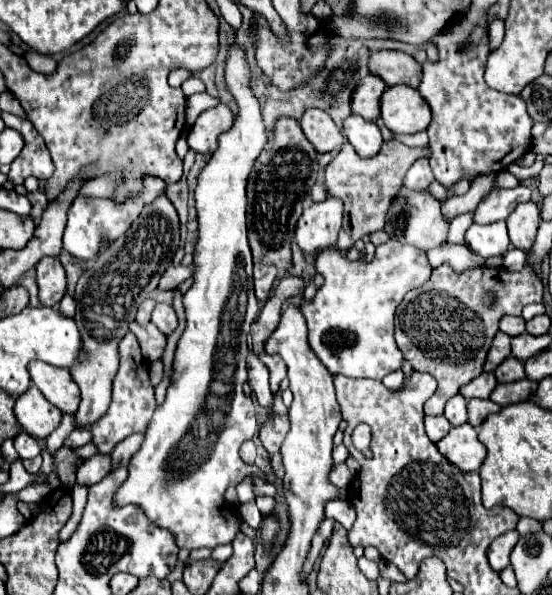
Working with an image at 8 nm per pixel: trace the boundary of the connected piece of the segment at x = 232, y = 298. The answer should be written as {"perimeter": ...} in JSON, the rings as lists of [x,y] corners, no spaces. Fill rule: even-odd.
{"perimeter":[[[233,42],[227,58],[225,82],[239,104],[239,114],[231,130],[221,134],[219,148],[213,152],[209,164],[199,174],[199,182],[195,188],[197,212],[199,212],[199,240],[195,246],[195,282],[183,294],[187,326],[179,338],[175,360],[173,360],[173,382],[167,388],[165,402],[155,410],[149,430],[145,432],[145,440],[139,452],[129,462],[129,476],[121,484],[115,494],[115,506],[139,504],[143,512],[161,528],[167,528],[175,534],[179,548],[215,548],[219,544],[233,542],[239,532],[239,520],[235,508],[225,504],[227,486],[237,486],[247,474],[256,474],[267,482],[265,474],[255,465],[246,464],[239,458],[239,448],[245,440],[251,440],[257,432],[255,406],[251,398],[243,394],[243,384],[247,382],[247,334],[251,322],[259,314],[255,290],[253,290],[253,264],[251,264],[251,248],[247,242],[247,226],[245,226],[245,186],[249,172],[257,154],[263,150],[267,142],[267,130],[261,120],[259,102],[249,86],[251,72],[245,62],[245,52]],[[195,420],[201,420],[201,426],[191,426]]]}

